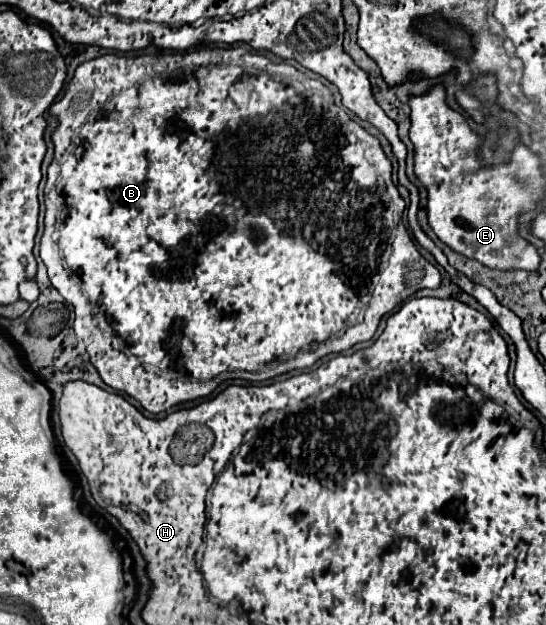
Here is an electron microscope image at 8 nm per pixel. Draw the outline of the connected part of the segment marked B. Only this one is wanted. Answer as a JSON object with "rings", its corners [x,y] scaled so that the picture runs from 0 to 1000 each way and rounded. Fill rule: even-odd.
{"rings":[[[397,74],[255,93],[218,93],[211,86],[196,86],[137,109],[115,154],[93,166],[90,182],[104,186],[108,198],[93,214],[101,253],[90,266],[82,294],[82,374],[75,381],[75,416],[86,426],[93,454],[123,483],[134,486],[137,534],[156,547],[167,582],[178,589],[189,611],[247,637],[269,659],[291,662],[321,646],[364,637],[364,614],[416,592],[478,595],[500,589],[507,602],[540,589],[573,586],[595,566],[628,563],[654,547],[679,544],[698,506],[716,499],[727,486],[749,480],[764,464],[804,461],[804,432],[767,406],[745,365],[734,358],[742,323],[723,294],[716,314],[716,259],[705,253],[694,224],[665,202],[647,195],[628,173],[614,170],[610,150],[599,138],[559,122],[533,102],[500,102],[478,86],[452,86],[445,77]],[[108,246],[115,246],[112,282],[101,291]]]}

